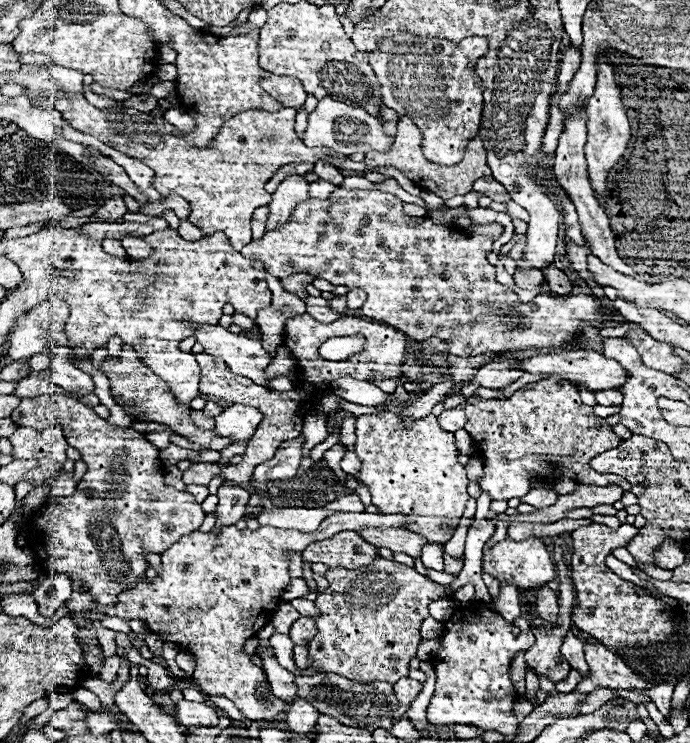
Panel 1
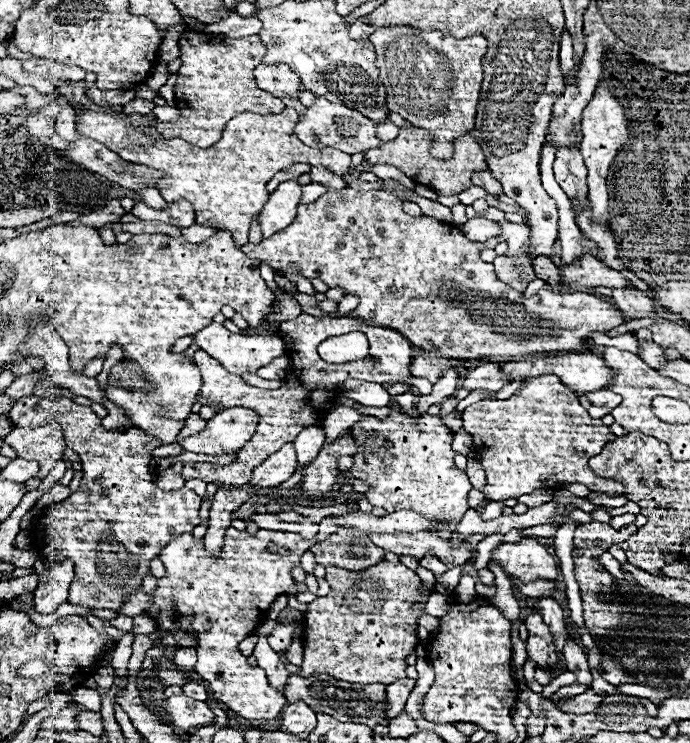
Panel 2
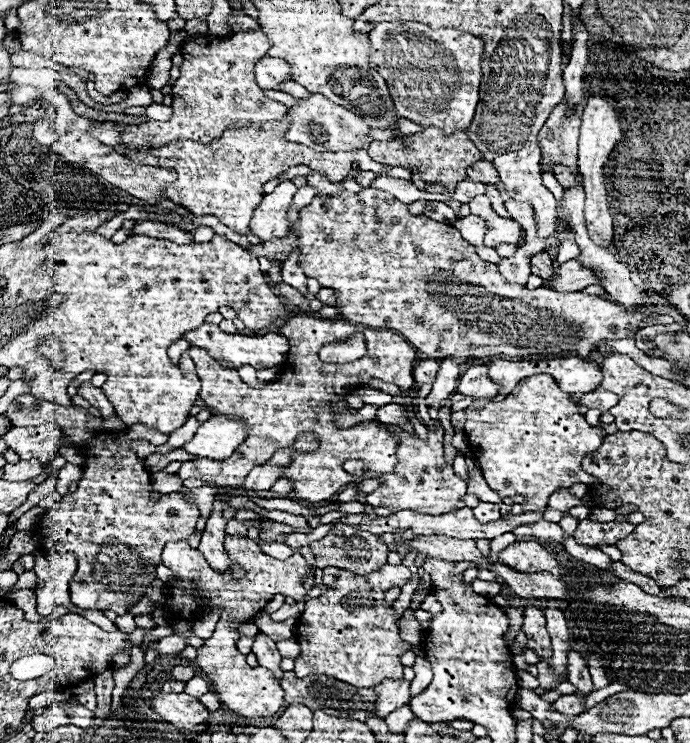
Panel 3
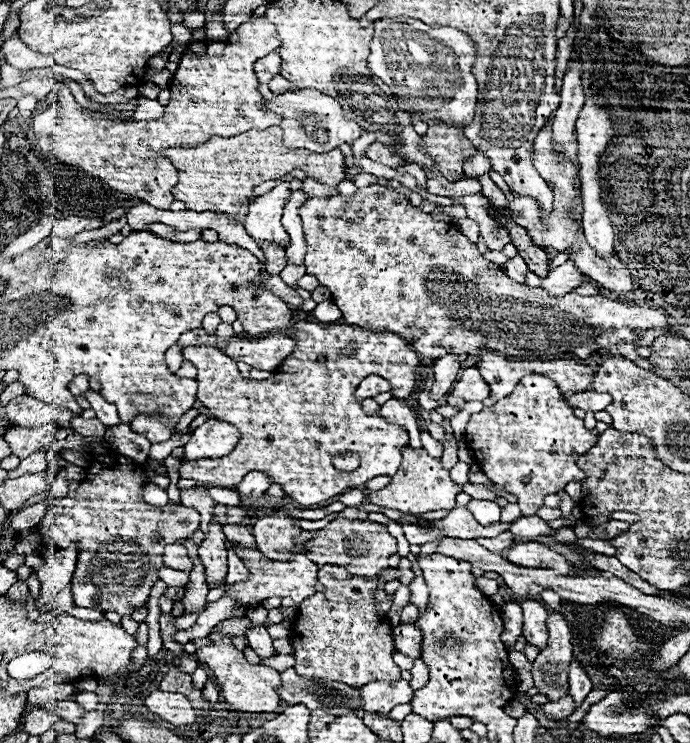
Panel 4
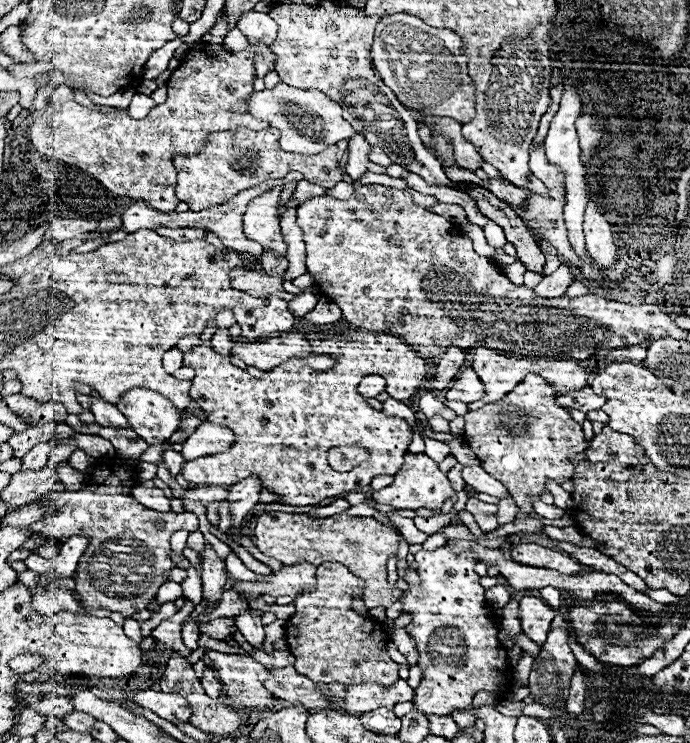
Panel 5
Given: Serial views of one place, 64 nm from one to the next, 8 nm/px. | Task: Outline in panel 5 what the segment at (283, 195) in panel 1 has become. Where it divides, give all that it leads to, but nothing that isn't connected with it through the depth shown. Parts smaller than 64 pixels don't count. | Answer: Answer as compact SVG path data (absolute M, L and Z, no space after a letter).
M276 186L248 204L244 214L244 234L260 246L272 248L278 254L286 254L286 242L278 224L280 194L282 186Z

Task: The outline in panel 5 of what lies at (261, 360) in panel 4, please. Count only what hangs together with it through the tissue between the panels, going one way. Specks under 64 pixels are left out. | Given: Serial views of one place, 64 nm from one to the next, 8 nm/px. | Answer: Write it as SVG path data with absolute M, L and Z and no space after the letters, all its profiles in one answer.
M298 332L272 336L264 342L234 342L230 356L244 360L248 366L256 366L258 370L272 370L288 358L304 358L314 370L330 370L334 366L334 358L330 356L312 356L308 342Z

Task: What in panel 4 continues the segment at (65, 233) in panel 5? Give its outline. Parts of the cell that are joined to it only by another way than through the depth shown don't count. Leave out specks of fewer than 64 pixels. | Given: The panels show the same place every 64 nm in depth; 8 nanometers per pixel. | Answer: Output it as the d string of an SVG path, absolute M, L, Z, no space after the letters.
M68 216L68 218L62 218L54 224L52 232L56 236L74 236L78 232L84 232L84 230L94 230L102 226L102 218L80 218L80 216Z

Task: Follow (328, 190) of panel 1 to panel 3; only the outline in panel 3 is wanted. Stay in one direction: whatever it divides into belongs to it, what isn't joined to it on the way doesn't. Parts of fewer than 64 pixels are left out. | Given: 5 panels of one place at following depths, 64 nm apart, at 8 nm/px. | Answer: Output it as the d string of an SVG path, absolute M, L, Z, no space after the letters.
M302 186L302 188L298 188L298 194L294 196L294 204L288 210L288 222L290 229L294 229L296 223L298 222L299 216L296 216L300 208L304 208L304 206L308 206L314 198L318 196L318 192L312 188L312 186Z

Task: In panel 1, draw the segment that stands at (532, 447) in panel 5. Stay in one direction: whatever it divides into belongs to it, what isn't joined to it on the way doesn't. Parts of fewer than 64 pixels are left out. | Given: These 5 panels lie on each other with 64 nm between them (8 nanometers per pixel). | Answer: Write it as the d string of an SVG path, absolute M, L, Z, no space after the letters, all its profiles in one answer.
M560 376L528 384L520 390L516 390L508 399L483 400L477 404L466 406L466 430L476 440L478 450L484 456L484 476L480 480L480 488L490 494L492 500L510 500L510 498L522 498L530 492L532 474L542 476L548 482L554 482L562 476L568 476L580 484L592 484L592 486L608 486L618 484L622 490L630 490L632 484L624 478L618 478L616 474L600 474L590 468L590 460L604 454L606 450L612 450L620 446L622 438L614 434L612 426L606 424L604 418L598 418L592 410L592 406L582 404L580 400L580 388Z

